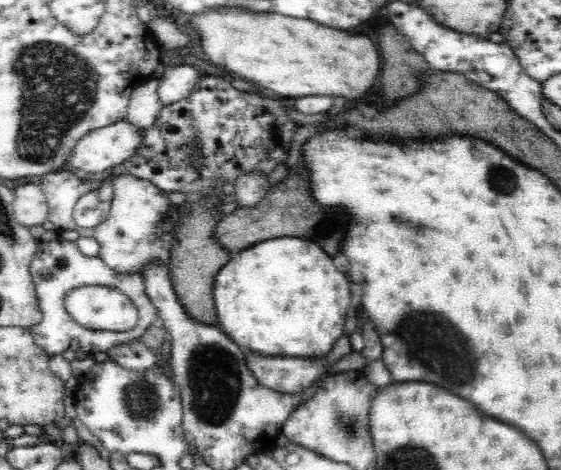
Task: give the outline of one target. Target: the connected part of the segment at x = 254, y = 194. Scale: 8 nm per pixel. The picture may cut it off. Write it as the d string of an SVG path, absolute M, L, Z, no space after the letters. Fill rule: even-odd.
M250 172L239 176L234 182L234 200L236 208L252 208L265 197L270 186L267 176L259 172Z

